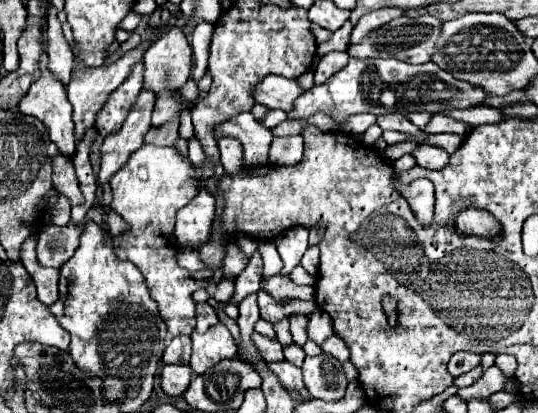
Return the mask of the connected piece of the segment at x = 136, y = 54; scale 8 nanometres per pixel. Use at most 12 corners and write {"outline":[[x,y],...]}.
{"outline":[[154,38],[114,64],[72,70],[66,94],[78,138],[94,126],[108,96],[142,62]]}

